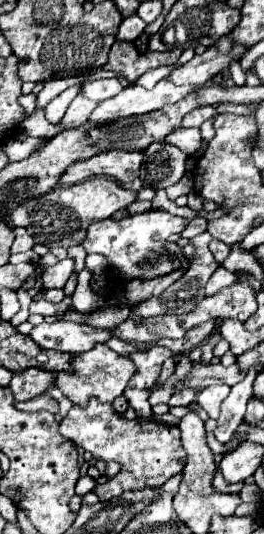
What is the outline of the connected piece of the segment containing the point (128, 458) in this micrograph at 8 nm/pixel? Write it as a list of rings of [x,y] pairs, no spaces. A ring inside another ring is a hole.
[[[90,399],[86,407],[74,405],[60,421],[58,431],[62,437],[74,441],[84,451],[90,451],[96,459],[120,463],[120,473],[104,485],[96,485],[94,493],[100,499],[110,499],[128,489],[142,489],[146,485],[162,485],[170,477],[182,473],[186,465],[186,451],[180,443],[180,429],[176,425],[154,423],[152,419],[124,419],[112,409],[112,403],[100,403]]]

